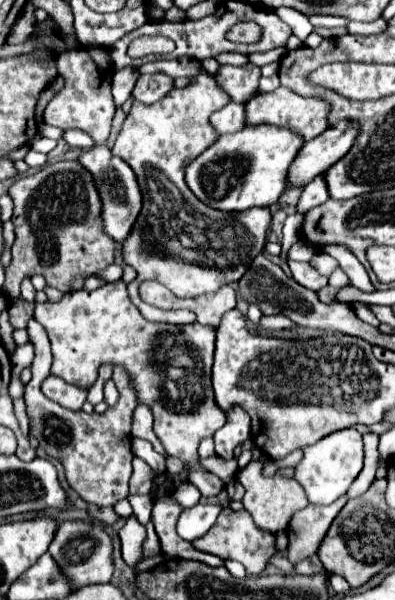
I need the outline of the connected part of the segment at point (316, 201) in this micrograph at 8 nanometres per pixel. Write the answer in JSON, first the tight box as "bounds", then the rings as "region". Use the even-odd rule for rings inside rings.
{"bounds":[296,175,328,213],"region":[[[324,175],[316,177],[312,183],[308,183],[298,199],[298,205],[296,205],[296,211],[298,213],[306,213],[318,205],[322,205],[324,201],[328,199],[328,189],[326,189],[326,183],[324,183]]]}

